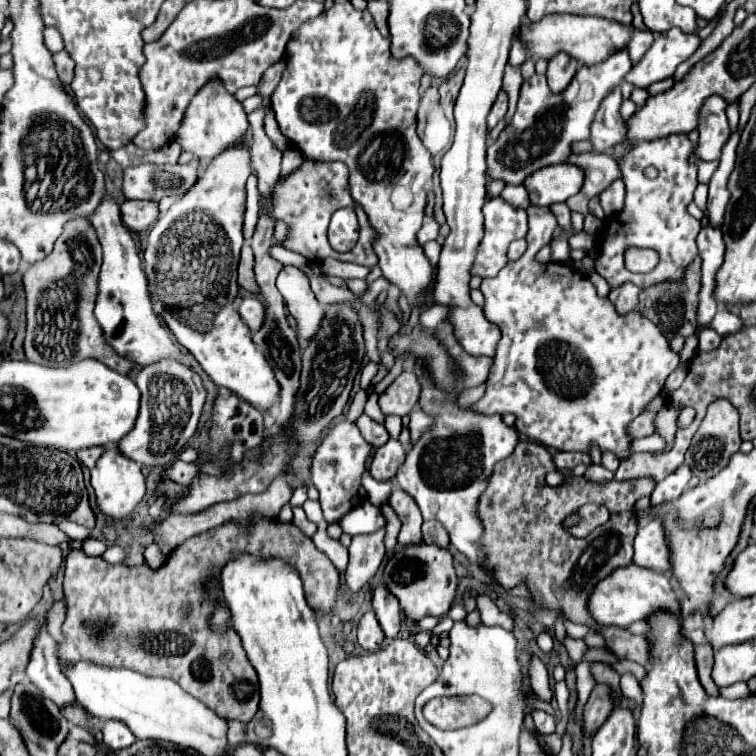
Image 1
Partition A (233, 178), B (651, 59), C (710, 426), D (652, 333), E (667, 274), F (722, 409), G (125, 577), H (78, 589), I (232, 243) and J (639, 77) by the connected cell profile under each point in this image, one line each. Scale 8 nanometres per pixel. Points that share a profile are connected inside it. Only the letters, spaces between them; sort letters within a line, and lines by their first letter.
A I
B J
C F
D
E
G H

